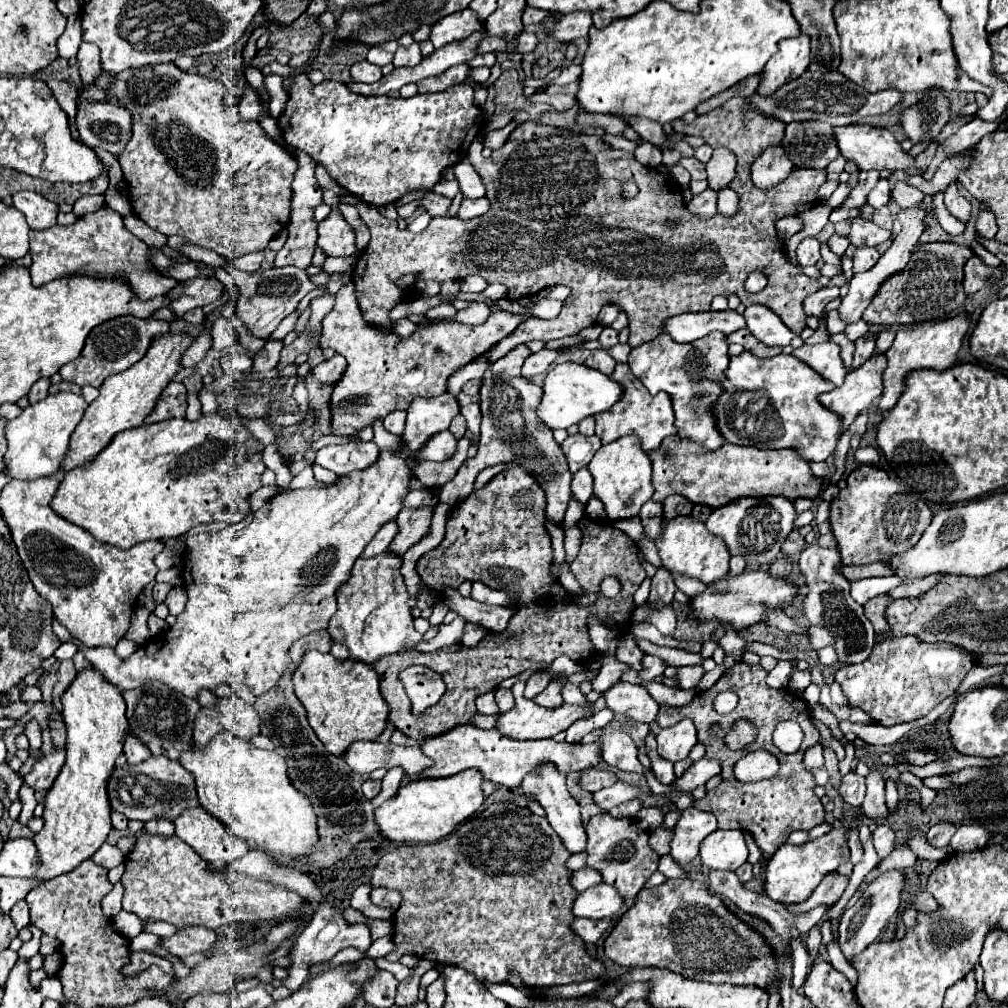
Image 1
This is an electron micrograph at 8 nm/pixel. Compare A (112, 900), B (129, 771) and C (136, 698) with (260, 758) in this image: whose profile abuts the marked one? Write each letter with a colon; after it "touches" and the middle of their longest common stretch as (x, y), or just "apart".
A: apart
B: touches (194, 780)
C: touches (185, 751)

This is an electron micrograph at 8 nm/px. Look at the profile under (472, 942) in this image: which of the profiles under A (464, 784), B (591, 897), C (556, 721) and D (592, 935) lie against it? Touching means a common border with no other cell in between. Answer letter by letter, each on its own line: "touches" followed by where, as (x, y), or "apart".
A: touches (441, 838)
B: touches (573, 905)
C: apart
D: touches (575, 932)

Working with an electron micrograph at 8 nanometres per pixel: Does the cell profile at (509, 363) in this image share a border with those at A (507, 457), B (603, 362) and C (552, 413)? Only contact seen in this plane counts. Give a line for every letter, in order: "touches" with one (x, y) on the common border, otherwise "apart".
A: touches (503, 374)
B: apart
C: apart

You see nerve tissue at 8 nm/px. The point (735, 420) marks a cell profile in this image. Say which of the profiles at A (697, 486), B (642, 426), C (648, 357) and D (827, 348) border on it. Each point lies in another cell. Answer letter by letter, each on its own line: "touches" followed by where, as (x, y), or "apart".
A: touches (771, 449)
B: apart
C: touches (719, 399)
D: touches (813, 369)

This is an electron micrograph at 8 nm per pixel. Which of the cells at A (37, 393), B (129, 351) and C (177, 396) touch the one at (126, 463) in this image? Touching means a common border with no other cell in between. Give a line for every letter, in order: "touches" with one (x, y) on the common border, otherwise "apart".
A: apart
B: apart
C: touches (165, 420)

